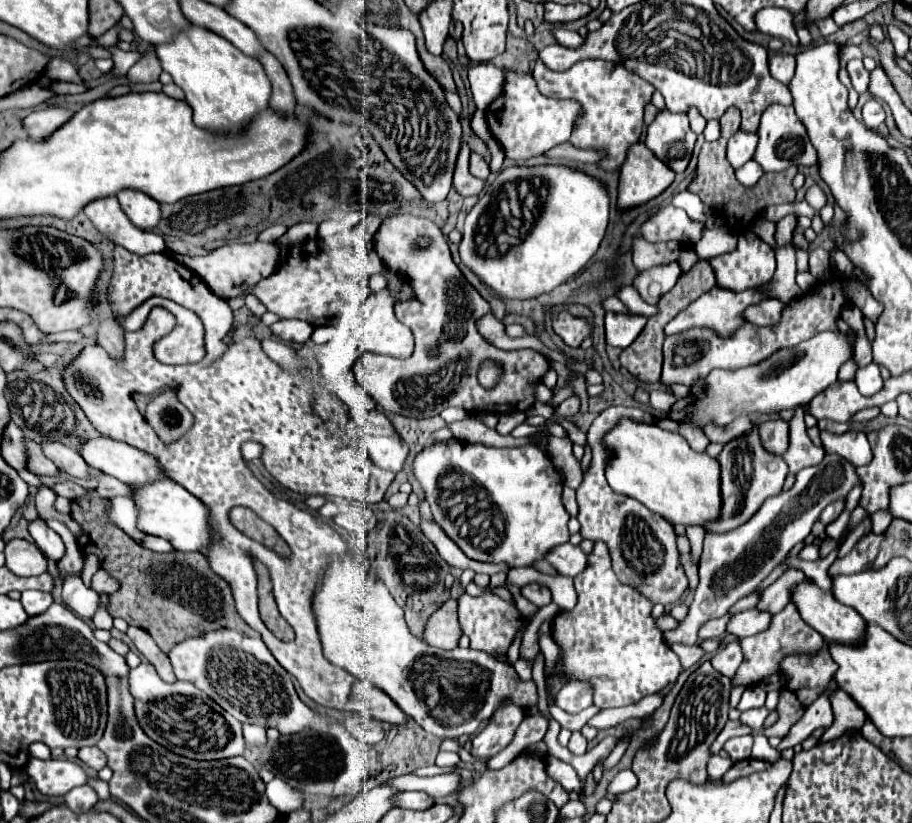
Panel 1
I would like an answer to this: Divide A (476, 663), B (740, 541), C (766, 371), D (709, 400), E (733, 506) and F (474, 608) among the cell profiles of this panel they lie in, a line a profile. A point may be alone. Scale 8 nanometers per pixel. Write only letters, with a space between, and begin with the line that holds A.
A
B
C D
E
F

